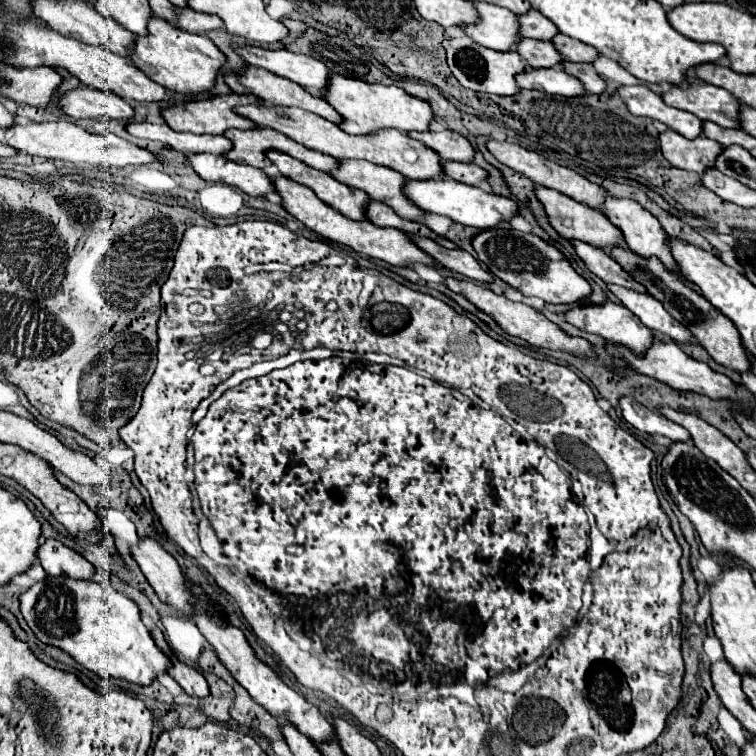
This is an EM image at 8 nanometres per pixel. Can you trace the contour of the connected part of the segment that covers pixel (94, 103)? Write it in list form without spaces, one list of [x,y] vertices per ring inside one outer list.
[[[80,86],[70,92],[64,92],[58,98],[58,108],[70,118],[114,118],[114,120],[130,120],[134,118],[132,106],[116,96],[114,92],[104,92],[98,88]]]

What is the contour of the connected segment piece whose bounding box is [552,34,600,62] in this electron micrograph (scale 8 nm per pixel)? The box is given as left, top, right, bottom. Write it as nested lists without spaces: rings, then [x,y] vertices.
[[[558,34],[552,42],[556,48],[560,48],[562,56],[570,62],[594,62],[600,56],[600,54],[596,54],[596,48],[592,48],[580,40],[568,38],[564,34]]]

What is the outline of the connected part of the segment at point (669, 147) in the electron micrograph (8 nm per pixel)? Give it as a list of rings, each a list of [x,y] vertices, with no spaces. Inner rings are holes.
[[[674,130],[660,134],[660,146],[662,154],[668,158],[672,166],[698,174],[702,174],[708,168],[714,168],[716,156],[720,156],[720,150],[724,150],[722,144],[716,144],[706,136],[688,140]]]

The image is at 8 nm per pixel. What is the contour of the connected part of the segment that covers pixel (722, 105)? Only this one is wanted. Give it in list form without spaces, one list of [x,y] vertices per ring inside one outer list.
[[[692,78],[686,86],[684,88],[672,86],[672,90],[662,96],[664,102],[678,110],[686,110],[698,116],[700,120],[716,122],[722,128],[740,128],[738,114],[742,104],[736,96],[732,96],[724,88],[702,84],[696,78]]]

